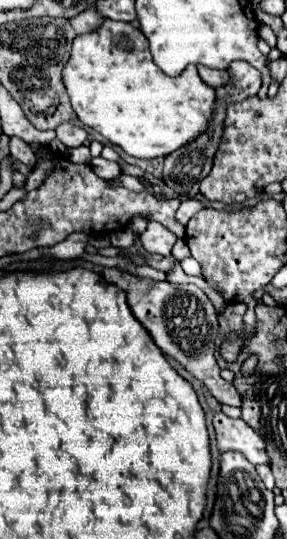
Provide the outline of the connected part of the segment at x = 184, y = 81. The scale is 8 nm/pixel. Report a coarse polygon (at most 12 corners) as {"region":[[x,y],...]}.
{"region":[[109,18],[75,36],[77,118],[135,158],[207,128],[213,88],[165,76],[145,34]]}

